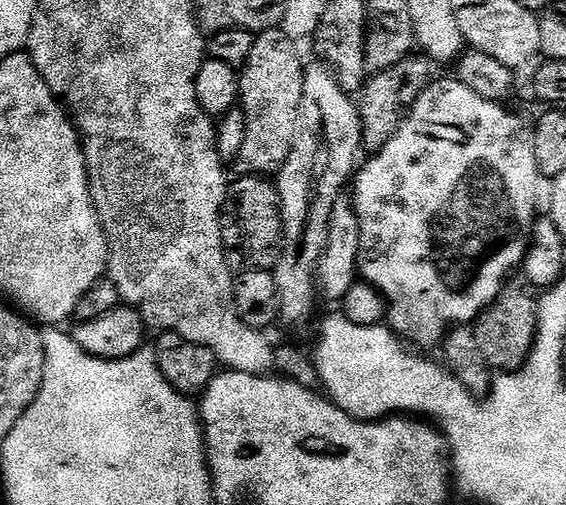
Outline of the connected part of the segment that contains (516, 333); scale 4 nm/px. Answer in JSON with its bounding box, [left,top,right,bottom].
[472,274,538,374]

